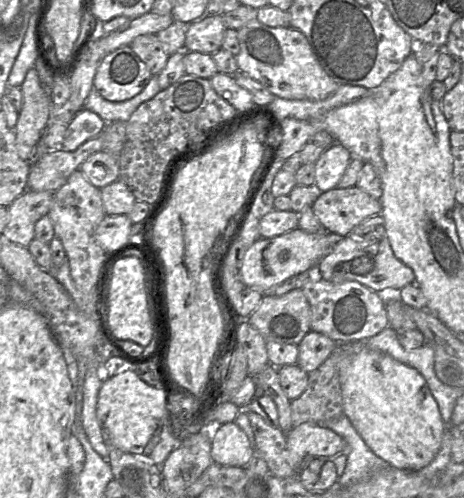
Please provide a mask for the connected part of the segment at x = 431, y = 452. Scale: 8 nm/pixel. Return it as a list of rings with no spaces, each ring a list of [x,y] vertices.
[[[364,346],[341,375],[343,413],[370,450],[391,466],[419,471],[436,456],[445,424],[424,377],[390,355]]]

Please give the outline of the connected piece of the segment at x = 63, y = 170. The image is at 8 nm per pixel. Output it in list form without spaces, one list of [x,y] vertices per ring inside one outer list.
[[[99,133],[74,151],[57,150],[43,155],[36,162],[30,162],[27,188],[56,192],[90,155],[102,150],[102,134]]]

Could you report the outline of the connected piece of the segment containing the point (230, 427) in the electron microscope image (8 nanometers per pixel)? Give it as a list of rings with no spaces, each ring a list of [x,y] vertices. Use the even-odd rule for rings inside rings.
[[[227,422],[211,430],[211,459],[221,466],[245,467],[253,450],[245,432],[235,423]]]

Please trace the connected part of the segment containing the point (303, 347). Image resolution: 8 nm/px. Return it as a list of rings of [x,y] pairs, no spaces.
[[[309,331],[298,344],[297,364],[308,374],[313,372],[329,357],[336,344],[322,333]]]

